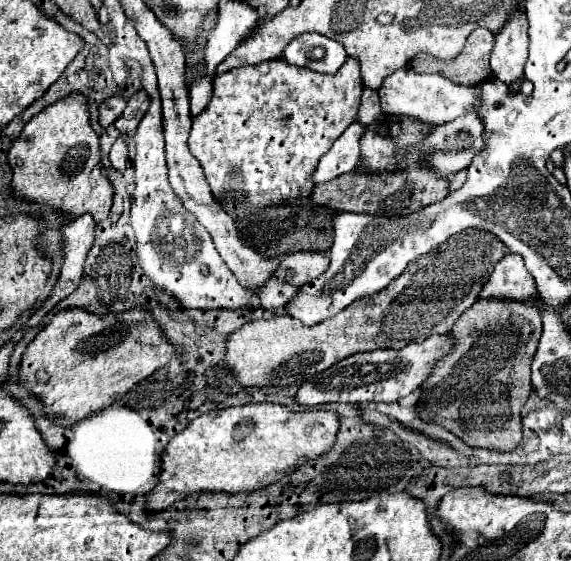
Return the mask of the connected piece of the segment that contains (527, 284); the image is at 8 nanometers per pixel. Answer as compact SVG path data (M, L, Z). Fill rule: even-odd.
M507 254L501 262L497 262L489 282L481 290L479 298L497 298L505 302L521 302L537 308L539 312L549 310L539 298L535 288L535 280L525 268L525 262L519 254Z

